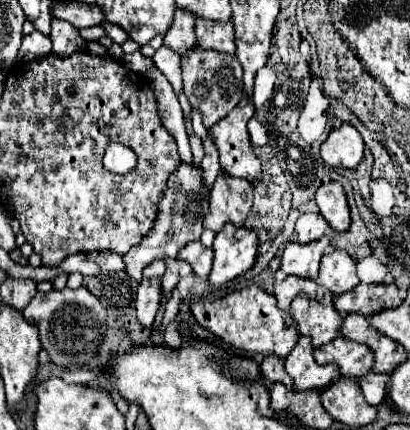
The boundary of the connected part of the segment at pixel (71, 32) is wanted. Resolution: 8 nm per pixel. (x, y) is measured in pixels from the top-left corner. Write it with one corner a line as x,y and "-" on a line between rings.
52,19
50,39
54,45
52,53
56,53
60,57
74,55
76,51
86,51
86,41
78,35
78,29
60,19

